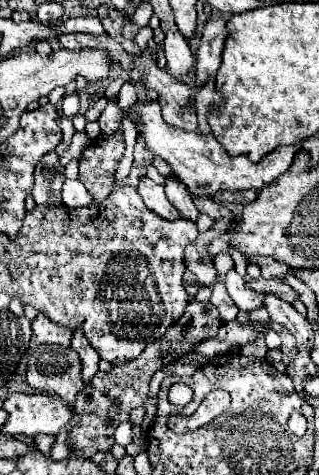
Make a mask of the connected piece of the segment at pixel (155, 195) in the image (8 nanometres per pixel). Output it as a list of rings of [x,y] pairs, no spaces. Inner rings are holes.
[[[141,178],[139,186],[137,186],[139,194],[143,196],[143,202],[149,210],[153,210],[157,216],[165,218],[165,220],[177,220],[181,218],[181,214],[177,214],[177,210],[173,210],[171,202],[165,198],[165,190],[163,186],[155,184],[149,178]]]

